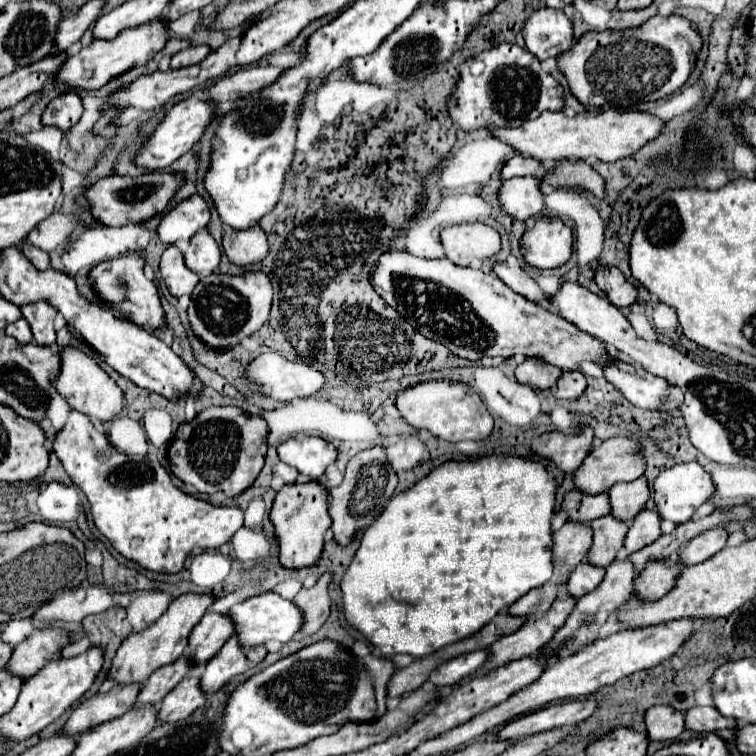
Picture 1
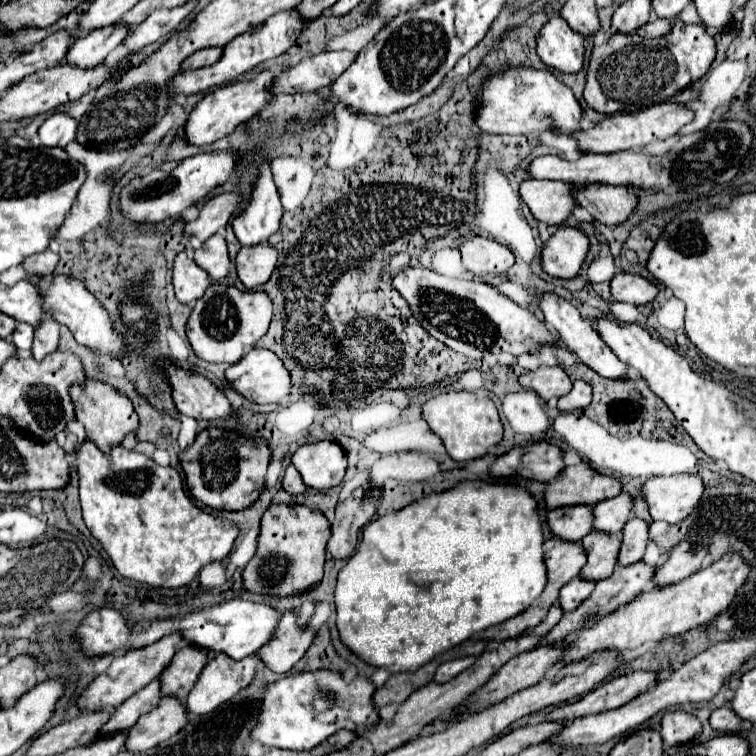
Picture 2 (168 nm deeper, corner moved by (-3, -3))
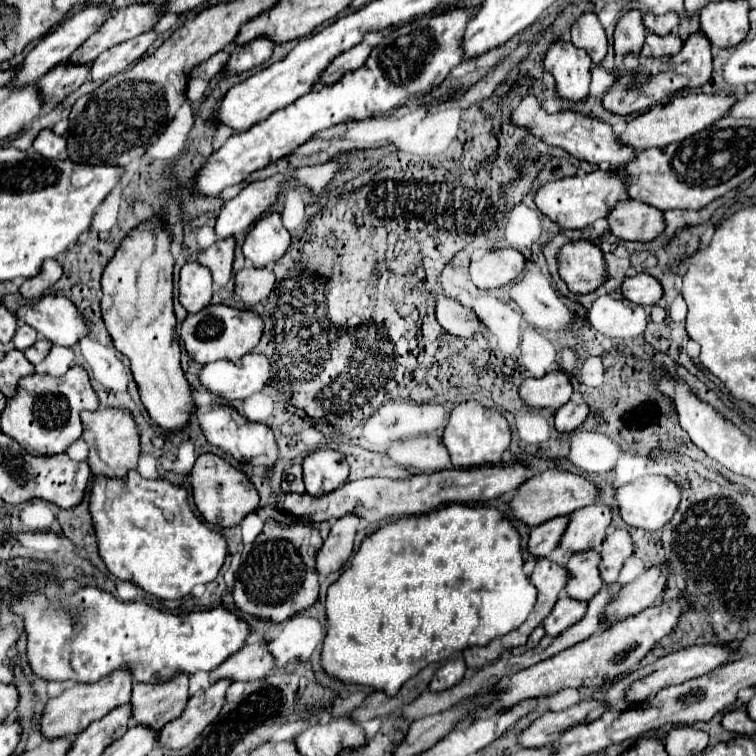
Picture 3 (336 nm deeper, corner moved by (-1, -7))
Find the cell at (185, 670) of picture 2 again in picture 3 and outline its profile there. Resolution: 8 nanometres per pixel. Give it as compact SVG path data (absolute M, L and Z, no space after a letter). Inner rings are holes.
M177 676L177 680L169 680L169 684L135 684L131 718L159 732L167 722L181 716L189 698L187 684L187 676Z

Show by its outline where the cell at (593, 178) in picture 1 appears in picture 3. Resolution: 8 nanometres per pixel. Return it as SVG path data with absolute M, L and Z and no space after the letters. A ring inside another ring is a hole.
M629 200L629 204L617 204L607 220L611 232L621 240L651 242L659 238L665 230L663 212L639 200Z

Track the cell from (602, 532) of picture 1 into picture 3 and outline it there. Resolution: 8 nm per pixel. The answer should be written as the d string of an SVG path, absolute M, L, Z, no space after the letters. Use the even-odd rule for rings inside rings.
M595 550L573 554L567 562L569 580L565 584L565 592L573 600L591 600L601 588L601 576L599 576L599 562L601 556Z

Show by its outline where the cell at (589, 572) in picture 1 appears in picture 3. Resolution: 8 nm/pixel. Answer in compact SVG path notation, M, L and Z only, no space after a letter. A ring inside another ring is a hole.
M561 596L553 608L553 612L549 614L549 618L545 618L543 626L547 636L555 638L561 632L565 632L567 628L571 628L575 622L579 622L585 616L587 610L587 602L579 602L579 600L569 600L567 596Z

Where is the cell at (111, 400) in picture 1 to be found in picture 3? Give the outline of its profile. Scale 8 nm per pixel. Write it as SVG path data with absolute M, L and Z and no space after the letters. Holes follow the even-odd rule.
M99 406L97 412L83 412L83 440L89 446L89 466L93 476L105 476L105 478L127 478L127 472L137 468L139 460L139 432L135 426L135 420L127 410L119 408L105 408Z

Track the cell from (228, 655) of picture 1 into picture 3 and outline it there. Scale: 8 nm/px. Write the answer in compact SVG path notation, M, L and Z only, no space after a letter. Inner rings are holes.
M221 680L211 684L207 690L193 694L183 714L177 720L165 724L165 728L157 734L157 742L169 750L181 750L189 746L205 730L205 726L215 720L229 686L231 680Z

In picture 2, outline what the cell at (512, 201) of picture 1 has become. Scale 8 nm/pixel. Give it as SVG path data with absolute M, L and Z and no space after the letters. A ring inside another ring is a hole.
M527 178L519 188L521 200L529 206L531 214L543 224L563 224L571 214L575 200L571 196L571 184L555 180Z

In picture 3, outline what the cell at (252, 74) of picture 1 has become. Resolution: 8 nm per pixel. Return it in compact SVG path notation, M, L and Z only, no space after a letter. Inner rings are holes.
M361 42L361 44L353 46L349 52L343 52L343 54L337 56L337 60L333 60L333 64L329 64L329 68L323 72L321 82L331 82L331 84L335 84L343 74L361 68L361 66L365 64L367 56L371 54L371 50L373 50L371 44Z

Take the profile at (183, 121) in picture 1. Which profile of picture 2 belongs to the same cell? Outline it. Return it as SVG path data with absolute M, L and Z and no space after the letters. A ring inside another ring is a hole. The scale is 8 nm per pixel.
M265 70L257 76L255 82L229 84L229 86L221 86L209 94L205 94L205 98L193 106L193 110L185 122L185 128L183 128L185 132L181 138L189 146L205 146L205 144L211 144L211 142L231 134L239 122L249 120L253 114L263 110L267 100L271 100L271 94L267 92L269 86L271 86L271 72Z

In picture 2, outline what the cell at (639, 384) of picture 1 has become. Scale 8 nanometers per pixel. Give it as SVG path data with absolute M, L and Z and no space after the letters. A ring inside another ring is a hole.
M545 292L545 294L539 296L539 308L541 308L543 316L545 316L545 322L561 336L561 342L563 342L569 350L573 350L573 352L575 352L591 370L595 370L599 376L611 378L611 380L625 380L625 378L631 376L631 366L625 364L625 362L621 362L621 360L611 352L611 348L609 348L609 346L601 340L601 336L593 330L591 322L585 320L585 318L581 318L579 310L577 310L571 302L559 298L557 294Z

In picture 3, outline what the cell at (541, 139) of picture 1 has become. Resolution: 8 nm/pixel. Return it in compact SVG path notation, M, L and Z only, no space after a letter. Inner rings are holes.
M689 92L687 96L675 96L671 102L667 104L659 104L643 114L639 114L637 118L633 118L627 124L627 130L621 134L621 140L625 140L625 144L633 144L633 148L637 150L647 150L653 146L667 146L679 140L685 140L687 136L693 136L709 126L713 126L719 118L723 118L733 104L737 102L735 96L727 96L727 94L705 94L705 92Z

